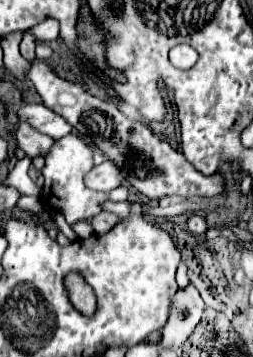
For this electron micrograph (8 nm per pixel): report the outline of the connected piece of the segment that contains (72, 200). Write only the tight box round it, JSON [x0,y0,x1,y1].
[41,133,109,225]

